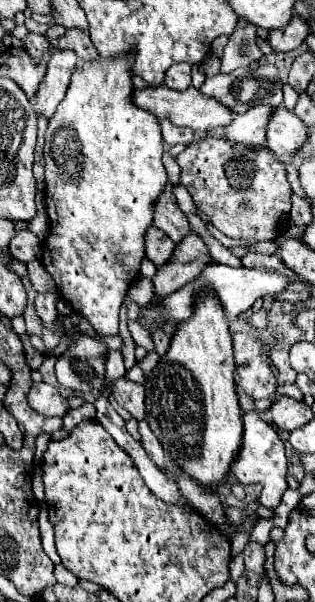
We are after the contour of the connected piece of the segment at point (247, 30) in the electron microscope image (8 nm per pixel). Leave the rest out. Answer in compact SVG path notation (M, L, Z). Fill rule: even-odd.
M240 17L234 33L228 39L228 45L224 47L220 71L230 73L238 67L248 67L252 61L260 59L262 51L256 45L256 39L258 39L256 27Z

